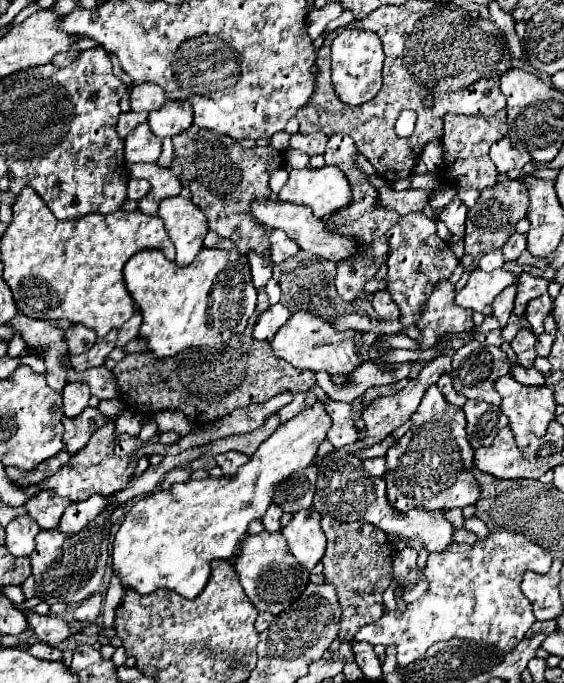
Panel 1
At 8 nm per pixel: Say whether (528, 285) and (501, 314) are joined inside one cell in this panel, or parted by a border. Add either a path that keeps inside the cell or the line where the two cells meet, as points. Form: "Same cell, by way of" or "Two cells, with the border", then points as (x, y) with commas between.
Two cells, with the border (513, 313), (518, 285), (518, 276)

